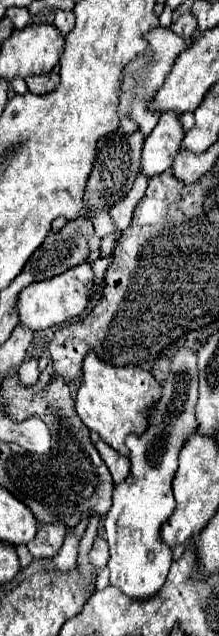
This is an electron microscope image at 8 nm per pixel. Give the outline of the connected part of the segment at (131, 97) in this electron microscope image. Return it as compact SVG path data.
M157 26L147 32L145 40L149 42L147 50L141 56L135 56L123 68L123 84L121 84L121 94L119 94L119 118L123 118L123 116L133 118L135 124L139 126L139 130L147 136L147 134L151 134L151 130L155 128L155 124L161 116L161 114L147 110L147 102L151 102L151 98L155 96L155 90L159 86L163 86L163 80L165 80L167 72L171 70L177 54L181 54L193 38L183 38L181 34L175 34L171 28Z

